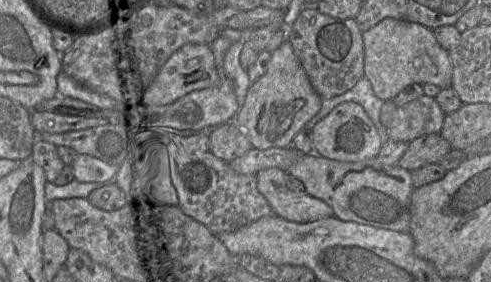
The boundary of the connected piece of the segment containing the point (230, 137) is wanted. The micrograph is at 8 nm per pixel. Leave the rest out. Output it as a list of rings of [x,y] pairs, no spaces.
[[[230,121],[208,131],[209,147],[218,158],[231,162],[253,148],[245,132]]]

